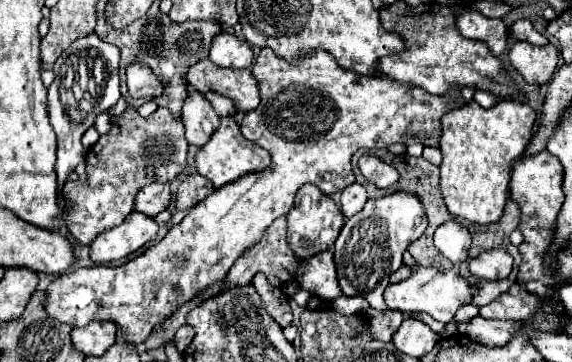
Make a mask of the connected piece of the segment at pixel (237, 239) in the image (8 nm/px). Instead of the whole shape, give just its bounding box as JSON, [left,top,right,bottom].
[44,49,464,343]

